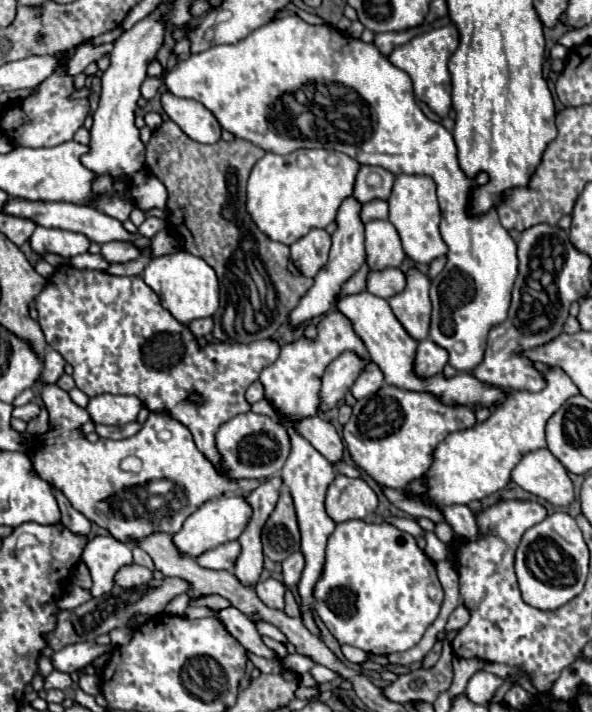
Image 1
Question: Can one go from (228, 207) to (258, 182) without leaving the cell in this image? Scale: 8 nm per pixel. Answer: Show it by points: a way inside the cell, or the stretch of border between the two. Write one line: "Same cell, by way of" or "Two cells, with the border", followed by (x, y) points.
Two cells, with the border (266, 152), (265, 156), (253, 166), (248, 179), (247, 210), (251, 213), (255, 224), (257, 224), (261, 232), (267, 234), (271, 240), (290, 246)

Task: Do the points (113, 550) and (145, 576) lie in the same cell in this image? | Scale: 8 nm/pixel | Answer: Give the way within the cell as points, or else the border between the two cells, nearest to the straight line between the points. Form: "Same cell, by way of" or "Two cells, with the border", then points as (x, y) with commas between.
Two cells, with the border (116, 585), (115, 576), (118, 575), (119, 570), (121, 570), (121, 568), (130, 566), (134, 563)

